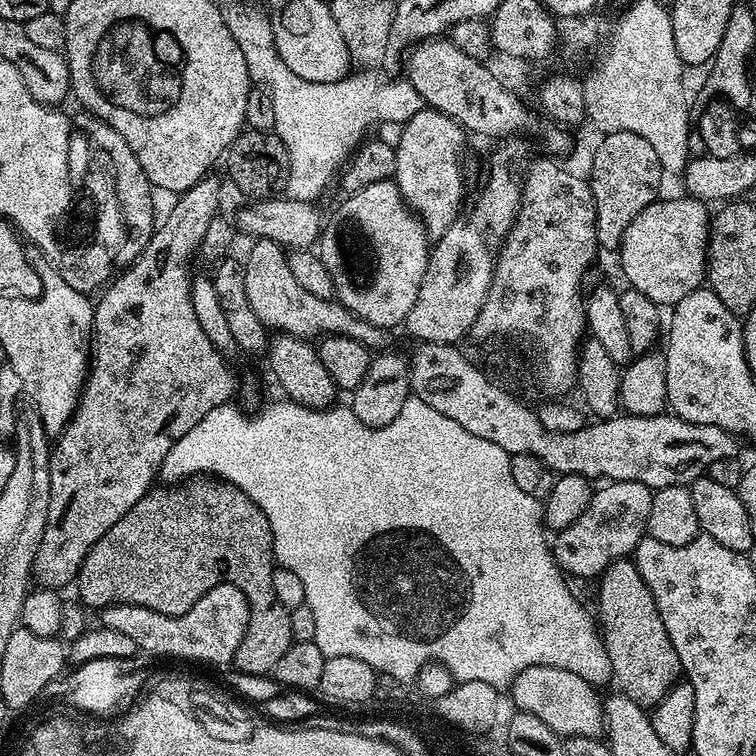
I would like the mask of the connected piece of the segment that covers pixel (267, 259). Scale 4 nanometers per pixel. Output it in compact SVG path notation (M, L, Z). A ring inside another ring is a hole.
M263 238L253 244L256 245L249 250L248 261L242 264L246 278L246 298L250 298L250 306L254 306L254 314L258 314L265 328L279 330L289 336L299 336L307 341L311 341L312 336L348 336L369 350L385 347L385 329L358 318L349 308L341 306L339 300L318 298L299 284L288 265L288 252L281 245Z

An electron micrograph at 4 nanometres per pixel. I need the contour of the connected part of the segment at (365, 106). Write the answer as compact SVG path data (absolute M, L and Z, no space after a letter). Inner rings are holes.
M247 42L241 43L240 49L242 58L246 58L249 77L267 90L274 102L274 131L282 138L290 158L290 178L284 187L289 200L319 201L328 183L335 176L337 179L346 161L369 135L368 128L375 124L403 126L426 106L422 94L414 90L407 78L385 78L372 70L360 70L357 76L349 74L333 84L306 82L306 78L298 78L289 68L271 76L266 69L260 68L255 50Z

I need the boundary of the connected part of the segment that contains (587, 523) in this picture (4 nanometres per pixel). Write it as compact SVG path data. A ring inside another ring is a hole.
M633 480L609 481L601 486L604 487L593 493L591 505L581 517L553 539L553 556L561 571L569 577L595 579L612 561L629 557L647 533L653 489Z

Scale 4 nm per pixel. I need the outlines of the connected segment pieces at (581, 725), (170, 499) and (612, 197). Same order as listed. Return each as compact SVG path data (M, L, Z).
M530 666L526 670L522 670L522 674L518 674L512 679L511 692L512 700L516 703L515 707L519 711L542 718L542 722L546 722L546 726L550 726L550 730L554 730L562 738L570 736L599 737L605 731L602 700L599 695L596 697L597 689L593 685L587 684L582 678L578 678L578 674L574 674L570 670L562 670L554 666Z
M201 474L185 479L175 486L153 490L144 496L86 554L76 575L74 588L80 591L78 600L88 610L108 608L111 604L133 604L149 608L158 614L181 616L210 590L219 584L230 584L237 589L250 609L250 646L242 652L243 671L251 675L267 676L278 666L282 654L294 642L290 630L289 609L284 608L274 592L271 574L274 569L272 531L266 514L235 484Z
M630 132L610 133L599 137L600 145L592 156L590 183L596 211L596 243L601 249L615 253L624 241L626 230L646 206L661 195L660 183L666 180L657 151L650 142Z

